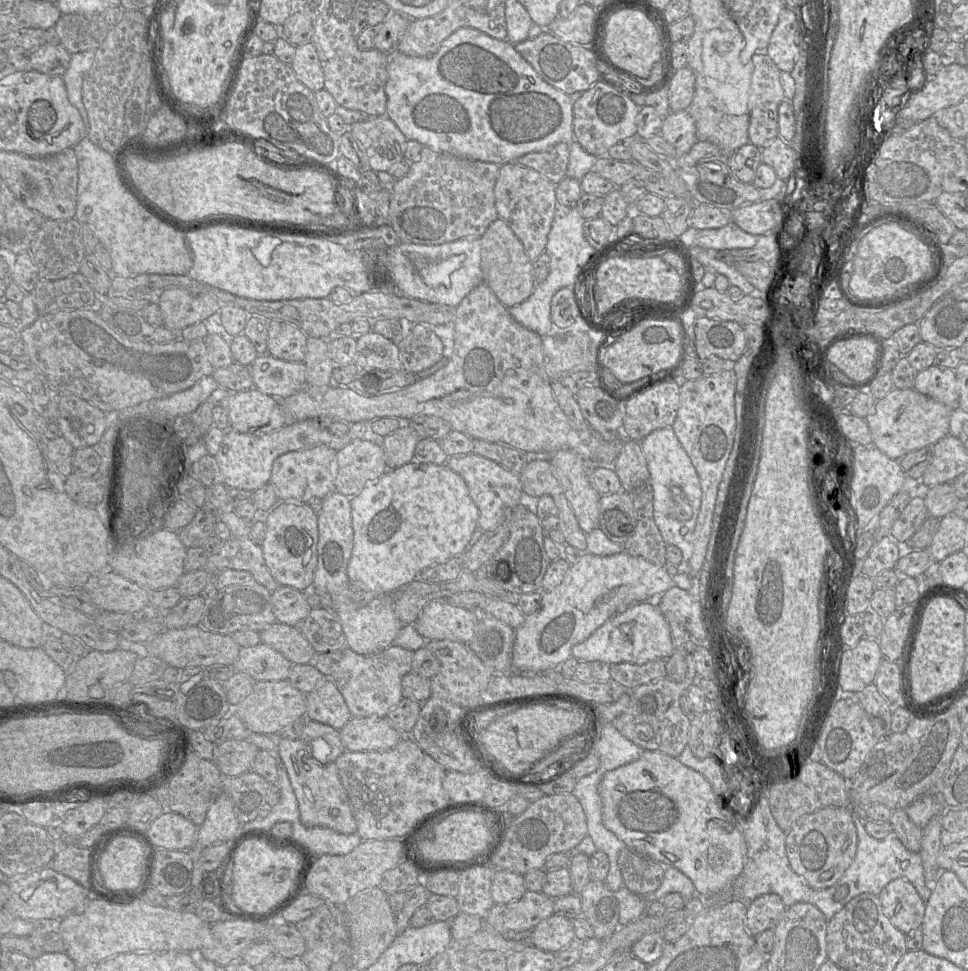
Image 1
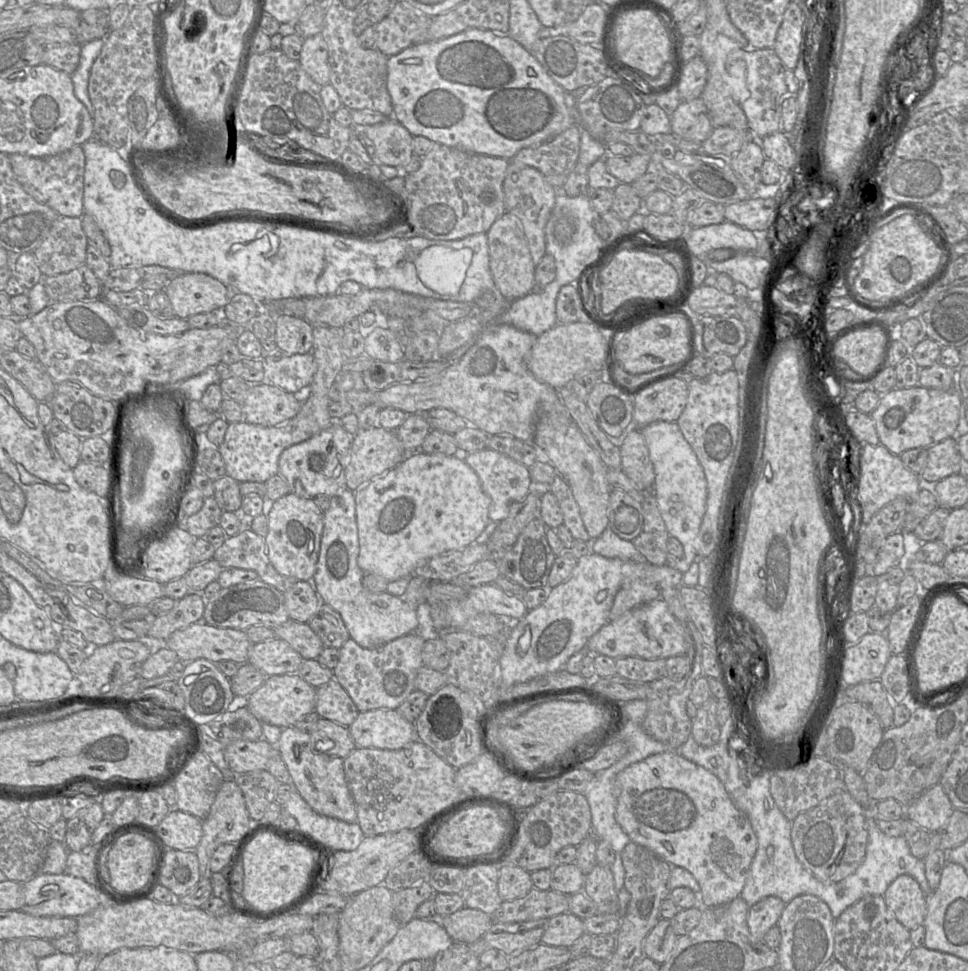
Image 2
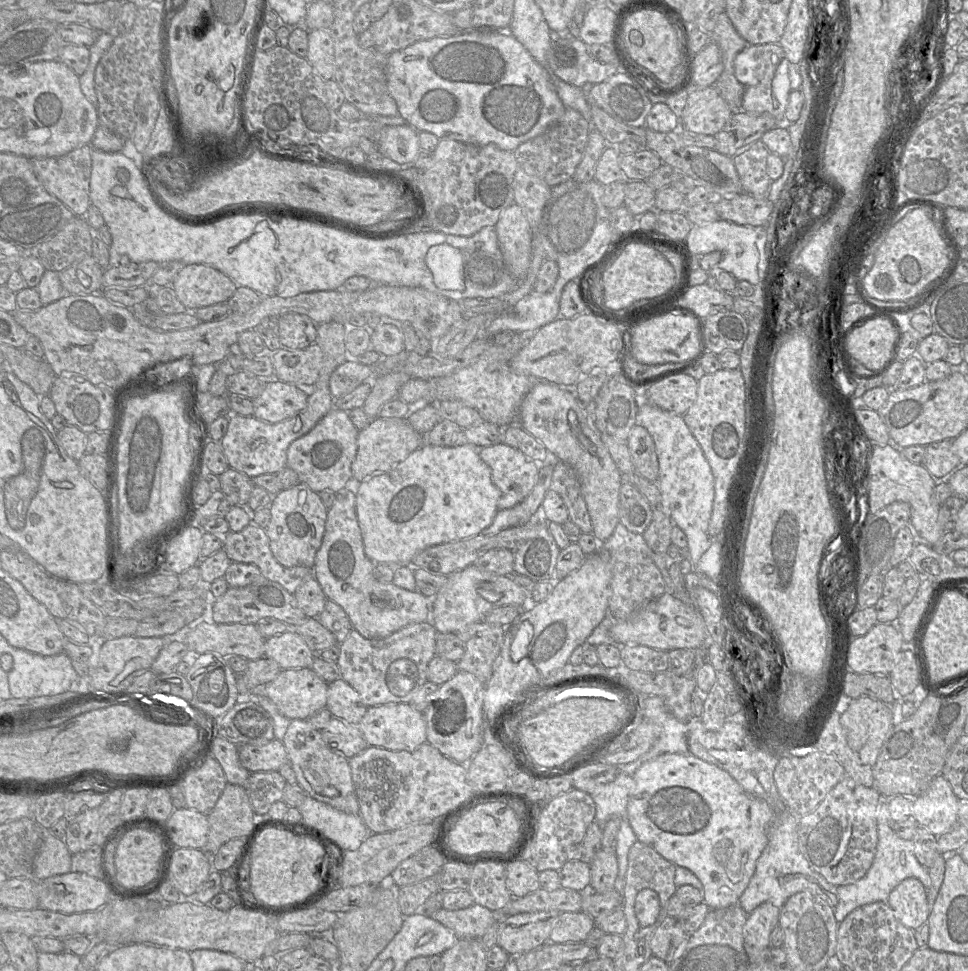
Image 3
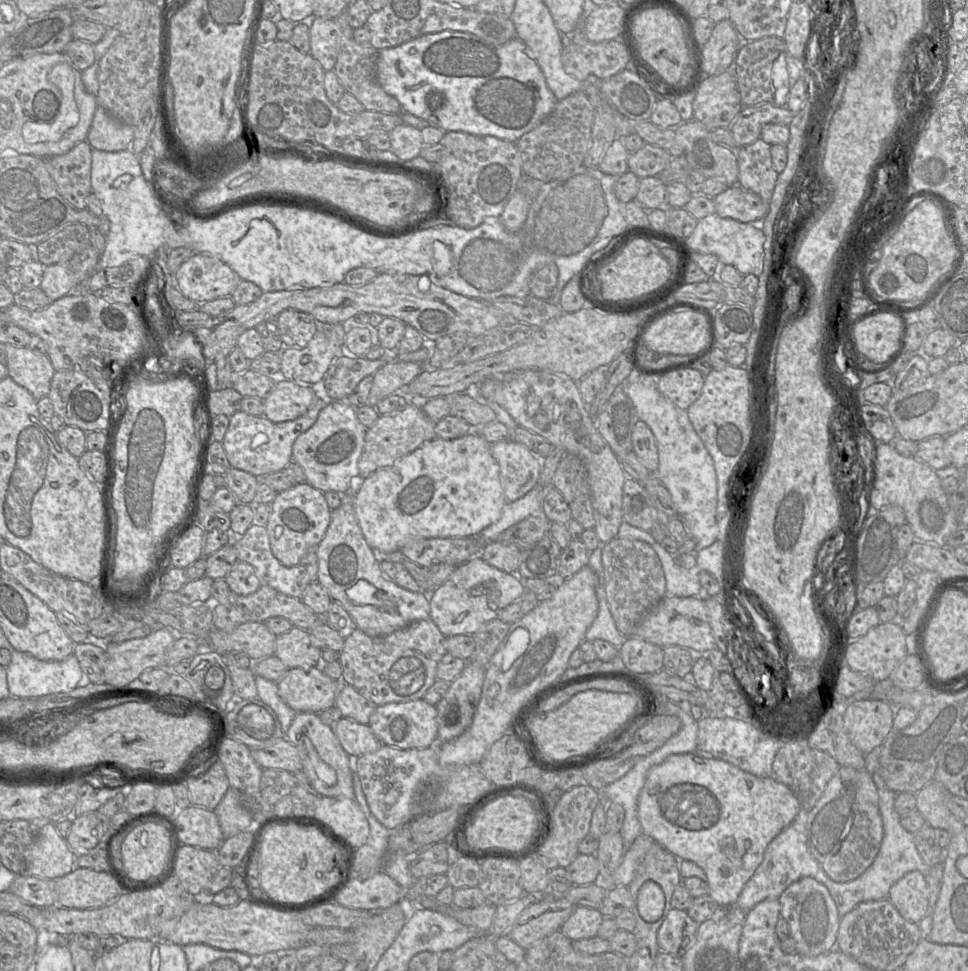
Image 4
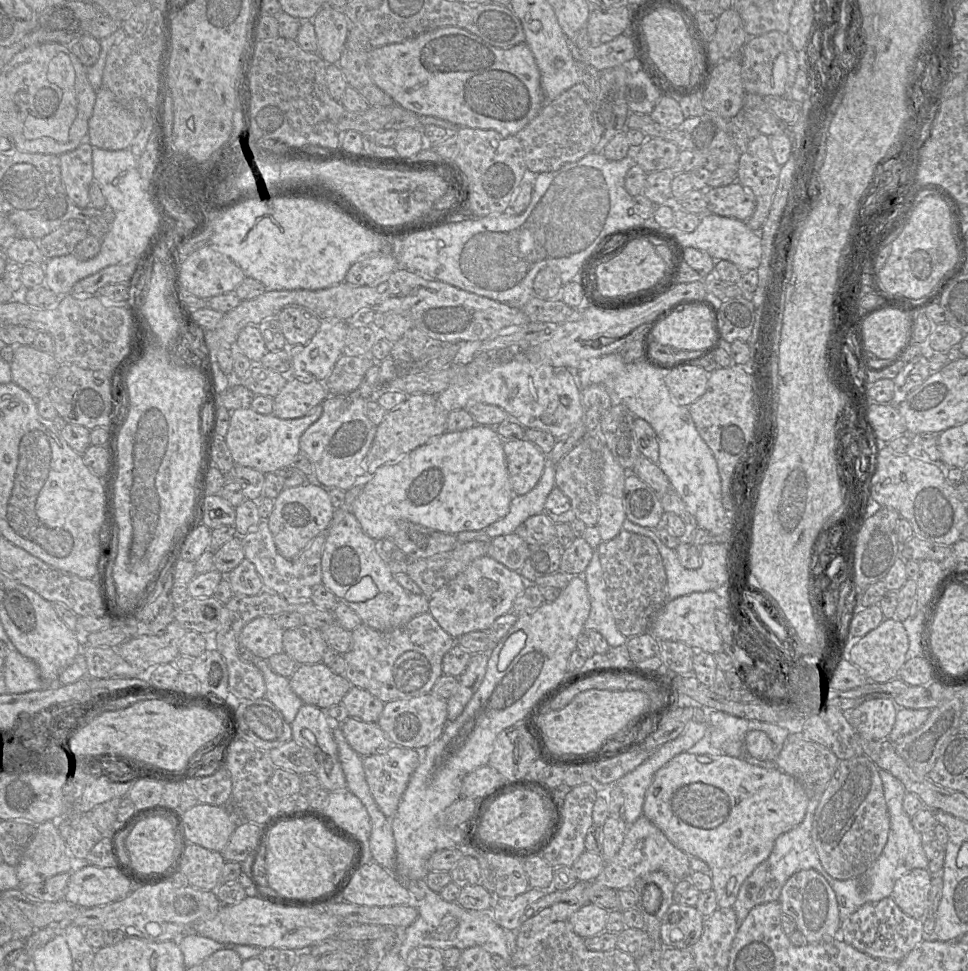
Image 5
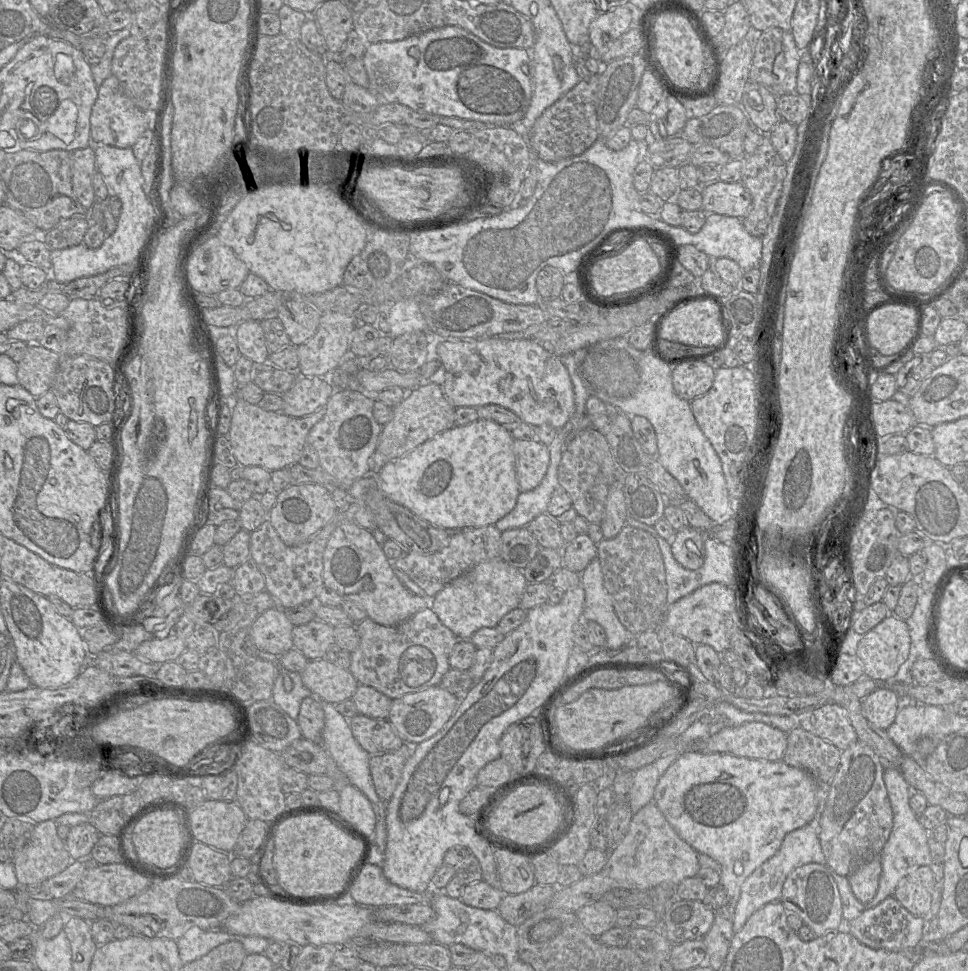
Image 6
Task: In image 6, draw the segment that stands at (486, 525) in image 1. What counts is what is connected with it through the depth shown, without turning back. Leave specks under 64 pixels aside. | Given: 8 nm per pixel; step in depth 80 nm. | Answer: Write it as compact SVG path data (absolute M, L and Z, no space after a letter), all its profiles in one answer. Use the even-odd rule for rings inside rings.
M514 439L513 452L520 492L533 490L547 472L550 462L548 446L538 440Z

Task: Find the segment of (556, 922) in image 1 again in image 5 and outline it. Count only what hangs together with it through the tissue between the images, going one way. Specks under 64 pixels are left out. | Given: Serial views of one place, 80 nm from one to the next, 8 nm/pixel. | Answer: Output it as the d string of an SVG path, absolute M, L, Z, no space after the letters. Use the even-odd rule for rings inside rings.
M587 903L568 919L573 931L586 939L605 931L609 910L596 904Z

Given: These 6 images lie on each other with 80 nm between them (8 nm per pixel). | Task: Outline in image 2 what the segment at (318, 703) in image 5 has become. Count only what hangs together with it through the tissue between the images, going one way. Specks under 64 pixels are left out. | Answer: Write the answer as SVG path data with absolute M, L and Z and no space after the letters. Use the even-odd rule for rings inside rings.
M298 673L267 676L264 683L241 702L262 723L283 729L294 726L303 716L314 711L316 688L303 680Z

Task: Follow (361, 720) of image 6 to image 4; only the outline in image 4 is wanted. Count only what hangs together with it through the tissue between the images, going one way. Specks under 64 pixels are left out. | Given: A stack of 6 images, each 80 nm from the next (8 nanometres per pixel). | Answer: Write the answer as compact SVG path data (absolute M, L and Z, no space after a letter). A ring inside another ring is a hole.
M342 717L331 727L344 751L353 759L374 753L382 747L369 725Z

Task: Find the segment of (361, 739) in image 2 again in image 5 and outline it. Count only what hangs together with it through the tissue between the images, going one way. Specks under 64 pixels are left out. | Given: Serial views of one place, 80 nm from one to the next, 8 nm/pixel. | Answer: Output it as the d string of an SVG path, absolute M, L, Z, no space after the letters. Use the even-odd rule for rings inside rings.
M431 692L413 697L385 703L382 714L377 722L393 745L425 750L443 733L448 723L447 700L433 695Z

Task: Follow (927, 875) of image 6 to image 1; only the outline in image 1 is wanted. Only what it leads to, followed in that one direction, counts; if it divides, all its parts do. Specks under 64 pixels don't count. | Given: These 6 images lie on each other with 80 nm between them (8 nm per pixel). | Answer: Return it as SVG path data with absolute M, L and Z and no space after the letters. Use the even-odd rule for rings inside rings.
M897 878L889 882L878 898L884 915L904 934L922 925L926 902L906 878Z

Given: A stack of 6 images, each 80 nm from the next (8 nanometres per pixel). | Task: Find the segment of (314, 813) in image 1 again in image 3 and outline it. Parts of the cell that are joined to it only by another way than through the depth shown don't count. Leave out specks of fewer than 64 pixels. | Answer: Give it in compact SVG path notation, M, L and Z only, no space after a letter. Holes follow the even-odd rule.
M302 719L290 720L282 739L297 784L312 798L349 814L359 814L359 802L352 781L349 759L332 751L323 741L320 730Z

